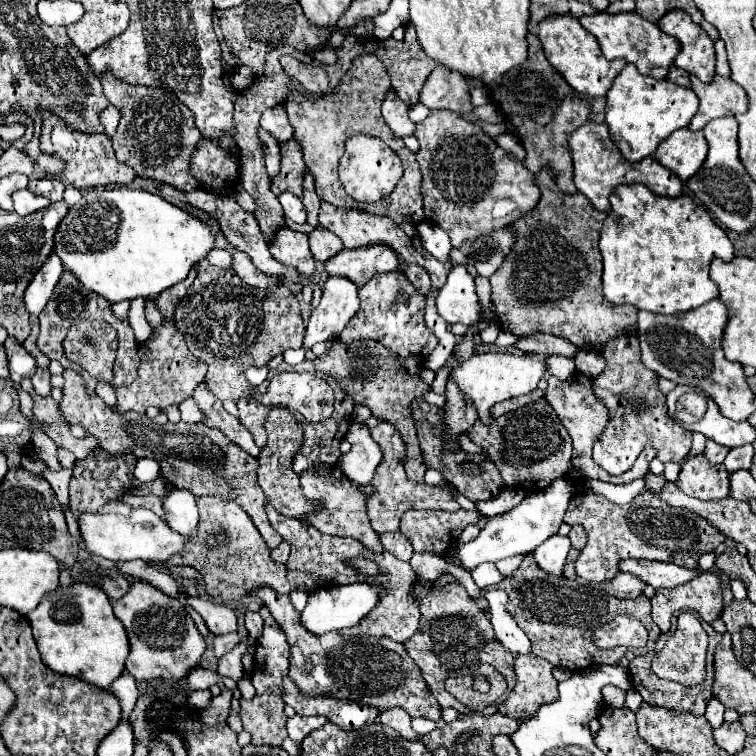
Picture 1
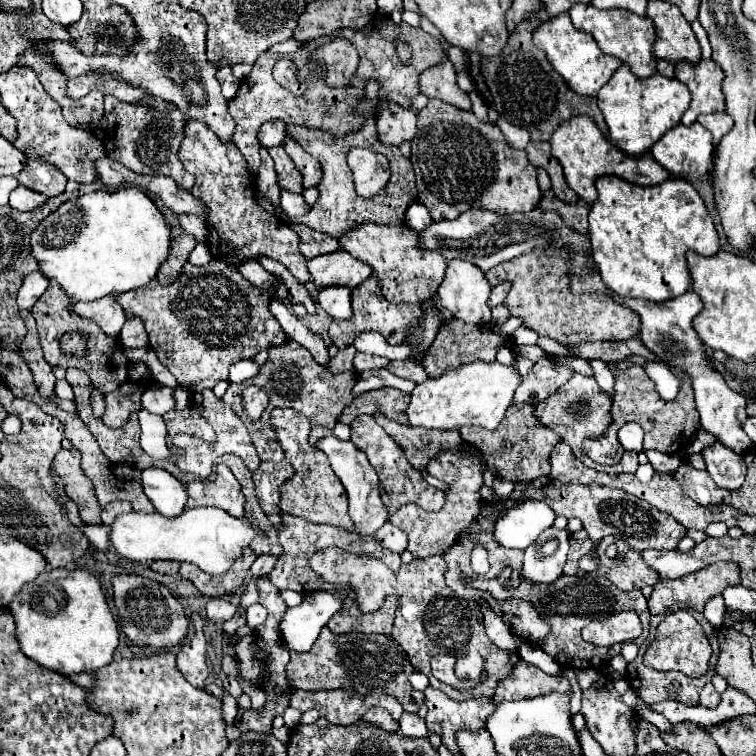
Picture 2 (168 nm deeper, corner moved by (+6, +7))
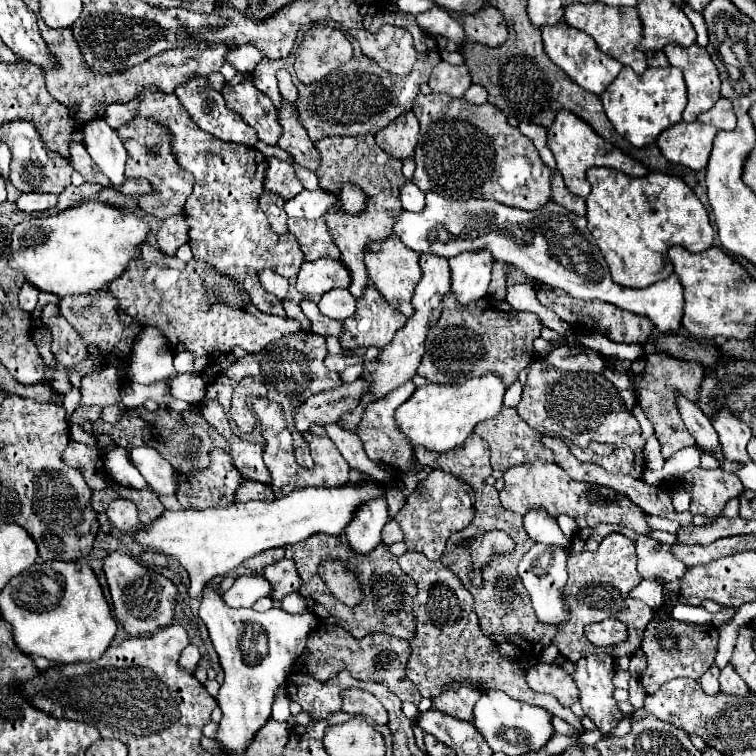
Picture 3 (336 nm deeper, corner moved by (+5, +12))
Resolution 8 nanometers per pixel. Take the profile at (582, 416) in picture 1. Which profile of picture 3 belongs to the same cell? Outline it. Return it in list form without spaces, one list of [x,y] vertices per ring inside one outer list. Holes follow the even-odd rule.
[[[531,366],[527,376],[529,378],[523,388],[523,400],[517,406],[517,414],[533,430],[563,440],[581,462],[593,462],[607,468],[609,472],[641,478],[645,466],[645,440],[641,426],[637,418],[625,408],[619,390],[605,376],[593,372],[563,372],[557,368],[531,370]],[[589,442],[611,444],[613,454],[599,456],[591,452]]]

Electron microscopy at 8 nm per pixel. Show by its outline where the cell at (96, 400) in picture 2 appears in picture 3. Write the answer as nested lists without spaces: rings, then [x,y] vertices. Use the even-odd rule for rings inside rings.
[[[77,406],[75,412],[71,414],[71,424],[83,426],[85,422],[95,422],[101,416],[101,406]]]

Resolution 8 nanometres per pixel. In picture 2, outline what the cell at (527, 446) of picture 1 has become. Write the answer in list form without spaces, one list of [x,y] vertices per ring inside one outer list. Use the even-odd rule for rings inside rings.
[[[528,403],[510,405],[506,411],[506,417],[494,431],[472,427],[472,429],[466,429],[466,433],[468,433],[468,441],[478,451],[482,451],[482,457],[484,457],[488,469],[496,477],[508,479],[512,483],[532,481],[536,477],[548,475],[550,473],[550,465],[548,465],[550,453],[556,447],[556,443],[562,441],[552,429],[544,427],[538,421],[538,417],[534,415],[534,405],[528,405]]]

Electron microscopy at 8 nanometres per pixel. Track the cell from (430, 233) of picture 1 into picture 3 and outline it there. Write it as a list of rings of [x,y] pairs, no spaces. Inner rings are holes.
[[[407,182],[399,188],[399,200],[405,210],[421,212],[423,204],[425,204],[425,194],[419,190],[419,186],[415,186],[413,182]]]

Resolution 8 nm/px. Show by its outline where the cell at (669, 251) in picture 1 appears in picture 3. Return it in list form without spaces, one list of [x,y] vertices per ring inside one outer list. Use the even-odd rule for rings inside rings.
[[[589,168],[587,180],[591,194],[587,196],[587,228],[591,230],[615,284],[627,288],[645,288],[655,280],[663,278],[659,272],[665,268],[667,250],[675,244],[689,252],[703,252],[713,244],[713,226],[709,222],[705,206],[699,202],[695,192],[677,176],[663,172],[649,172],[641,178],[631,178],[613,168]]]

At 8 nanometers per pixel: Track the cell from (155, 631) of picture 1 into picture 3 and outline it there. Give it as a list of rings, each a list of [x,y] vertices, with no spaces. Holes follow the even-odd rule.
[[[111,552],[109,556],[105,556],[103,572],[107,576],[111,600],[115,604],[113,606],[115,618],[119,620],[119,624],[125,628],[129,636],[153,634],[159,628],[165,628],[171,624],[177,588],[169,578],[141,566],[129,554],[123,554],[123,552]]]

